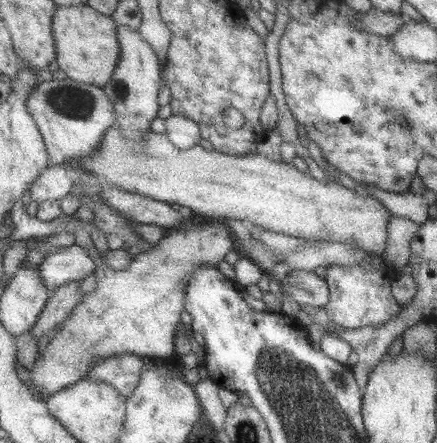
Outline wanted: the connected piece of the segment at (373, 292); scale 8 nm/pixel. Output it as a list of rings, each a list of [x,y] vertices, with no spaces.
[[[386,263],[375,268],[370,264],[353,266],[331,265],[327,267],[326,283],[329,285],[329,302],[323,307],[333,323],[342,329],[358,329],[388,324],[400,316],[404,305],[398,303],[391,292],[392,275]]]

